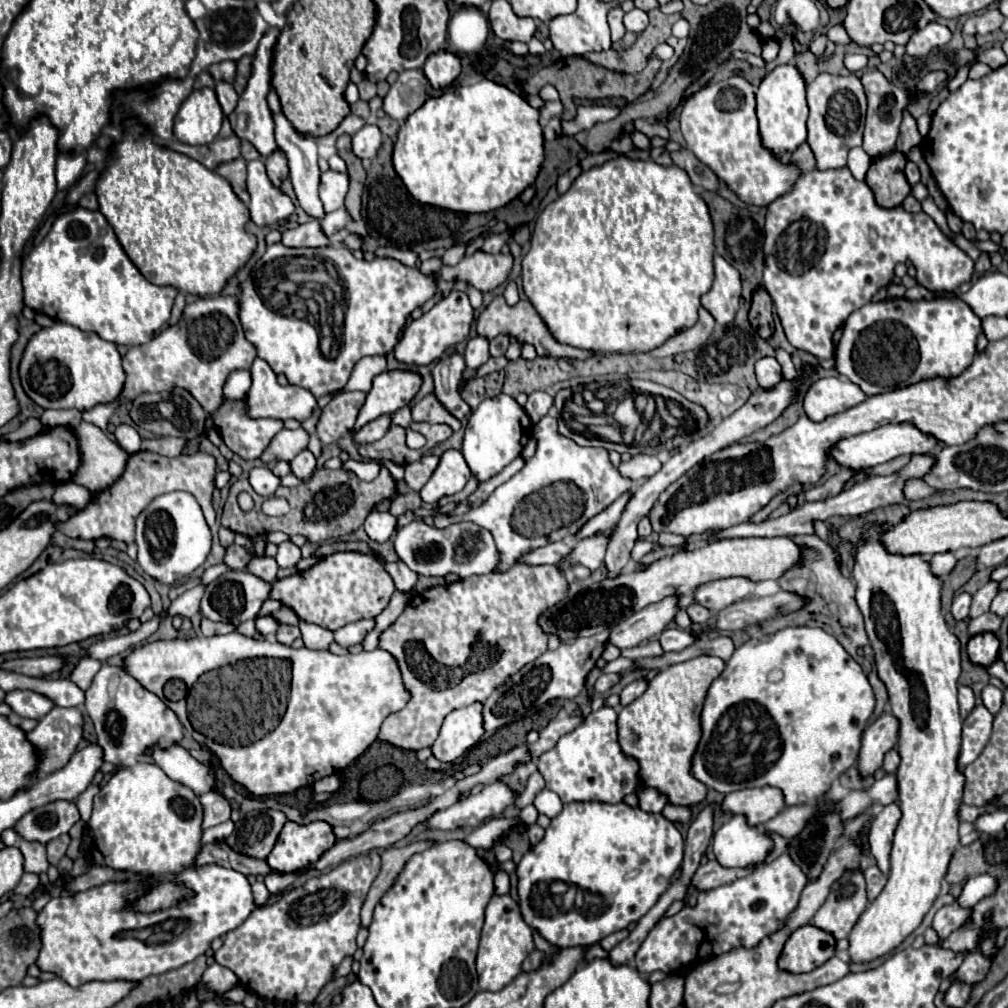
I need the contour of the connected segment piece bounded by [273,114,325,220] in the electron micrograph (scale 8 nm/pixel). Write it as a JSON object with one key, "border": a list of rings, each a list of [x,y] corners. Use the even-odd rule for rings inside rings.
{"border":[[[275,114],[273,118],[275,118],[275,140],[277,140],[277,146],[289,156],[291,182],[293,182],[299,206],[305,210],[307,216],[321,220],[325,216],[325,210],[323,210],[323,204],[321,204],[321,200],[317,196],[317,186],[319,186],[319,174],[321,172],[319,172],[319,166],[317,166],[317,144],[315,144],[315,138],[299,134],[293,128],[293,124],[283,114]]]}

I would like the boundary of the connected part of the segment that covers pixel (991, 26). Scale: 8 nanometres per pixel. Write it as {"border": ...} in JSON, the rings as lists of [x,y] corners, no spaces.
{"border":[[[989,8],[981,14],[975,14],[975,16],[967,18],[967,22],[963,24],[965,48],[977,48],[977,42],[971,42],[971,38],[975,38],[979,34],[995,32],[995,30],[999,30],[1001,24],[1003,24],[1003,14],[997,8]]]}

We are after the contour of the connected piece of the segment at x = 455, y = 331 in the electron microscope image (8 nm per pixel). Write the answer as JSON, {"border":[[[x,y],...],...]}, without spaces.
{"border":[[[451,292],[445,300],[437,302],[427,314],[423,314],[419,320],[413,320],[403,334],[403,340],[395,346],[395,358],[405,364],[417,364],[425,366],[437,360],[447,348],[463,342],[469,336],[473,324],[473,308],[469,304],[469,298],[465,292]]]}

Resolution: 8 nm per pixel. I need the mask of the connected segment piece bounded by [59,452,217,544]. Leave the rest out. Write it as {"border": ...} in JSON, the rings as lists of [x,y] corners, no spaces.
{"border":[[[135,452],[129,456],[127,468],[123,476],[109,488],[101,490],[85,510],[81,510],[77,516],[69,518],[65,524],[59,526],[59,530],[71,538],[83,538],[83,540],[97,540],[97,538],[111,538],[111,540],[123,540],[125,544],[133,542],[135,536],[135,520],[141,514],[141,510],[155,498],[165,492],[173,490],[185,490],[191,492],[197,502],[203,508],[203,514],[207,518],[207,524],[215,524],[215,510],[211,506],[211,494],[215,490],[215,458],[207,452],[195,452],[191,456],[179,454],[175,458],[159,456],[155,452]]]}

